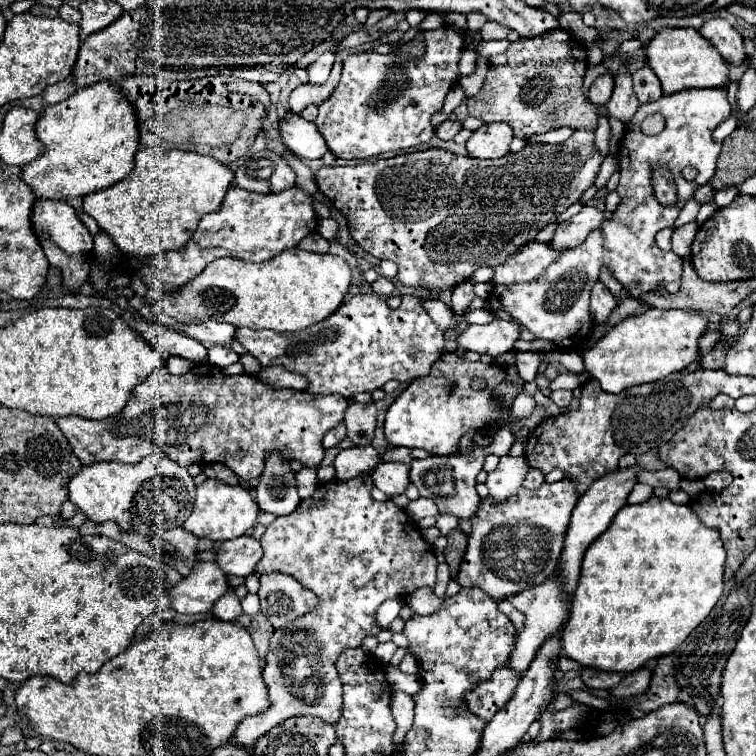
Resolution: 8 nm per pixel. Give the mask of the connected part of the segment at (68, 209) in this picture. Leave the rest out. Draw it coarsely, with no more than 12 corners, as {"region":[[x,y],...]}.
{"region":[[36,201],[32,229],[66,253],[90,253],[92,235],[66,201]]}

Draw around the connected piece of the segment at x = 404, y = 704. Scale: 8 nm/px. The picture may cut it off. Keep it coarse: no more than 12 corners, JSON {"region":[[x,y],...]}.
{"region":[[404,691],[392,693],[396,719],[394,743],[402,743],[414,719],[414,699]]}

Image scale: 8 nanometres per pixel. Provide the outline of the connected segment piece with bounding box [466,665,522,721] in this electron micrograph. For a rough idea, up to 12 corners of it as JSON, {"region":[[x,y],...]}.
{"region":[[502,665],[466,695],[470,711],[490,721],[516,693],[522,675]]}

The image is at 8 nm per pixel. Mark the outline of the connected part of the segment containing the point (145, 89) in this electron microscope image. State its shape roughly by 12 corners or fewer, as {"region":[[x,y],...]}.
{"region":[[236,77],[116,85],[142,147],[250,151],[270,109],[264,85]]}

